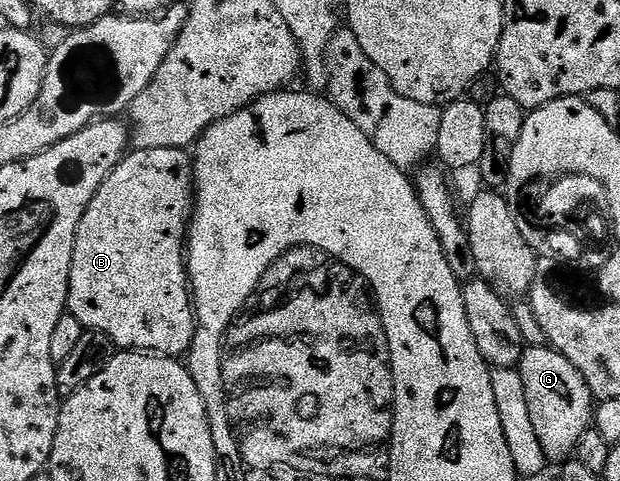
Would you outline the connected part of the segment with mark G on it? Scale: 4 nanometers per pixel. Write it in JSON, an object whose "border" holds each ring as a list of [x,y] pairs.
{"border":[[[550,346],[528,347],[519,359],[517,370],[521,374],[521,382],[525,382],[525,402],[529,402],[529,419],[537,432],[537,442],[541,442],[541,450],[545,450],[548,461],[566,461],[574,453],[581,434],[585,434],[593,424],[593,397],[585,378]]]}

